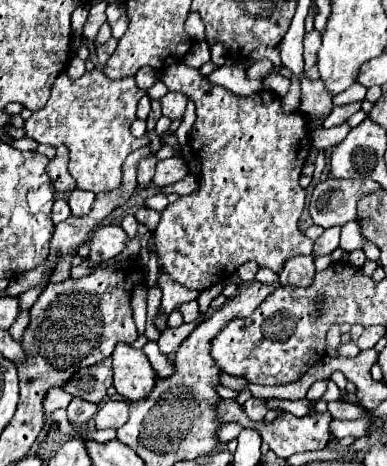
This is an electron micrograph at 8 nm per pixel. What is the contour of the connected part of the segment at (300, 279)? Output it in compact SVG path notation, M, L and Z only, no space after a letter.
M292 257L280 273L280 283L290 287L310 287L310 283L314 283L314 275L316 267L312 257Z

